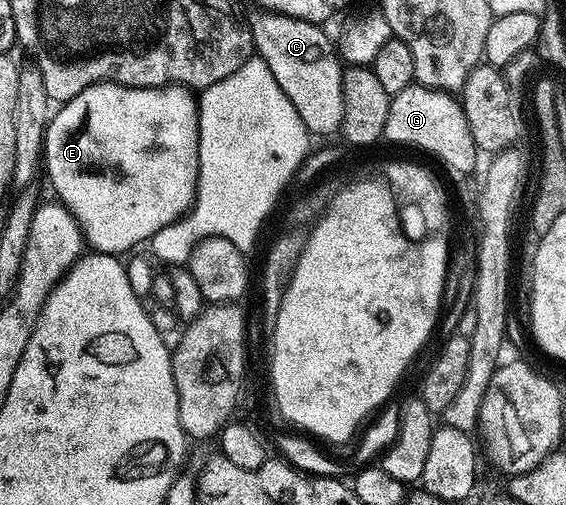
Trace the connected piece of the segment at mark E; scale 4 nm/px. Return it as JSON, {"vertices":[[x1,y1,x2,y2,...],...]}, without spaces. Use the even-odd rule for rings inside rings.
{"vertices":[[103,81,101,85,93,85,70,101,59,104,53,110,46,128,46,144,44,146,44,173,50,176,50,185,58,192,57,200,62,202,73,213,81,226,85,240,91,250,102,255,129,254,133,245,149,242,150,238,160,231,160,227,168,227,173,221,187,212,193,204,194,191,198,187,198,103,195,94,185,85,164,85,160,89,133,89,127,85,113,85,111,81]]}

